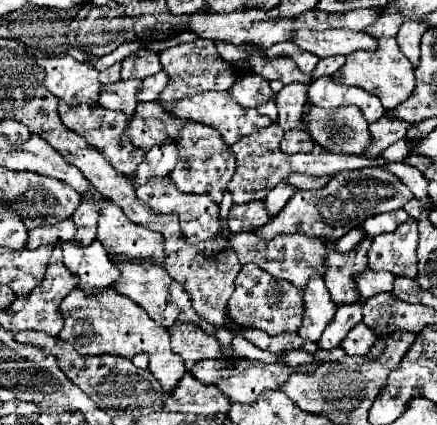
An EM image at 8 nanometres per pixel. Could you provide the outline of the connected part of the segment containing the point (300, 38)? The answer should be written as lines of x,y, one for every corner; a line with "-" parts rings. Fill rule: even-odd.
327,29
327,31
299,31
293,41
305,49
315,53
317,57
331,55
349,55
355,51
373,51
377,49
377,39
367,33
355,33
349,29

